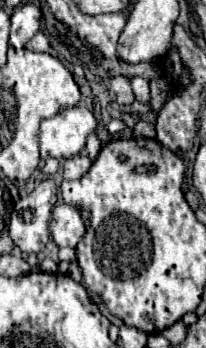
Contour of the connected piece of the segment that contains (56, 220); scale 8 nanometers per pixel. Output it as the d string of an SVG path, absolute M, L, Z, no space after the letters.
M60 204L52 210L50 234L58 246L76 248L76 244L82 240L84 232L86 232L84 220L74 206Z

